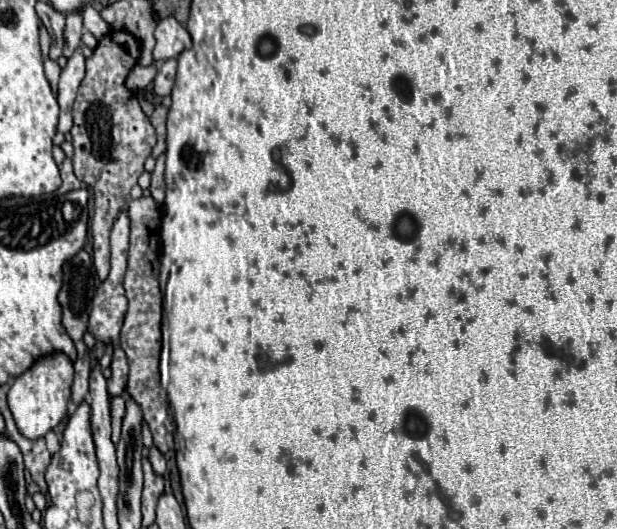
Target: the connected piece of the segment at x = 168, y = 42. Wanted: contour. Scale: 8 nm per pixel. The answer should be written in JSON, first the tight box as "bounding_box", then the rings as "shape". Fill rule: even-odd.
{"bounding_box":[153,16,191,62],"shape":[[[171,16],[157,22],[155,38],[157,38],[157,44],[155,44],[155,50],[153,50],[153,58],[157,62],[177,58],[183,50],[191,48],[189,32]]]}

